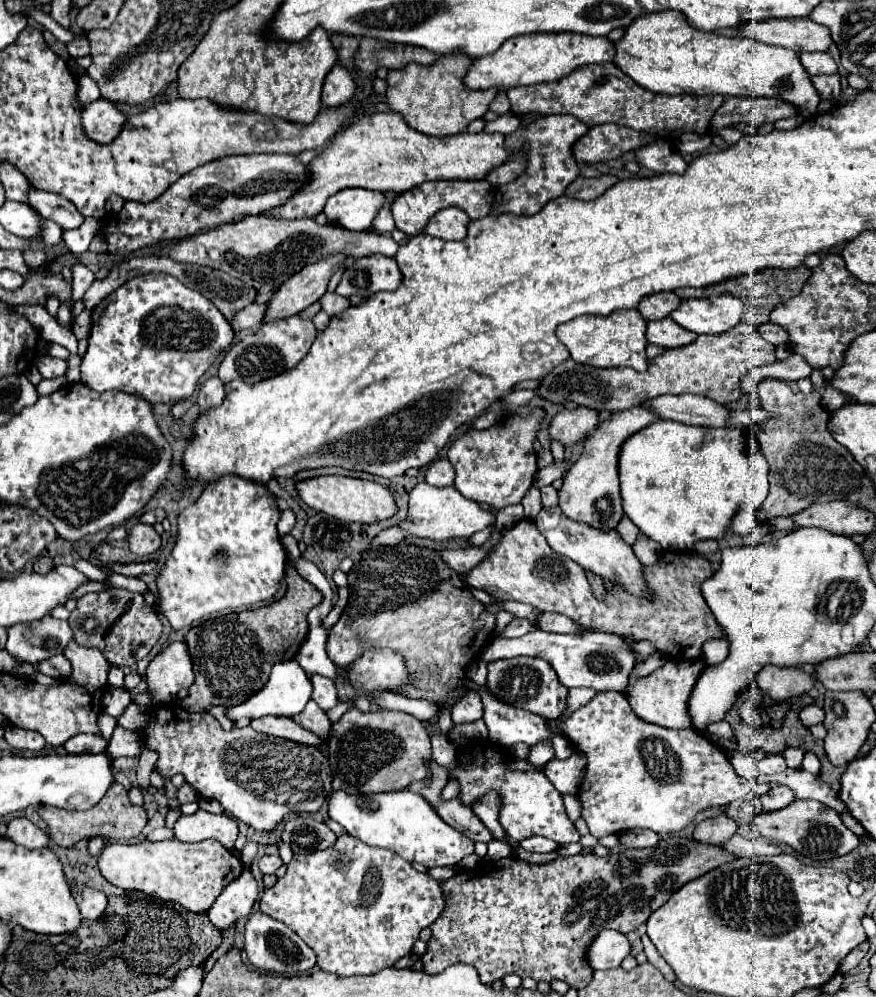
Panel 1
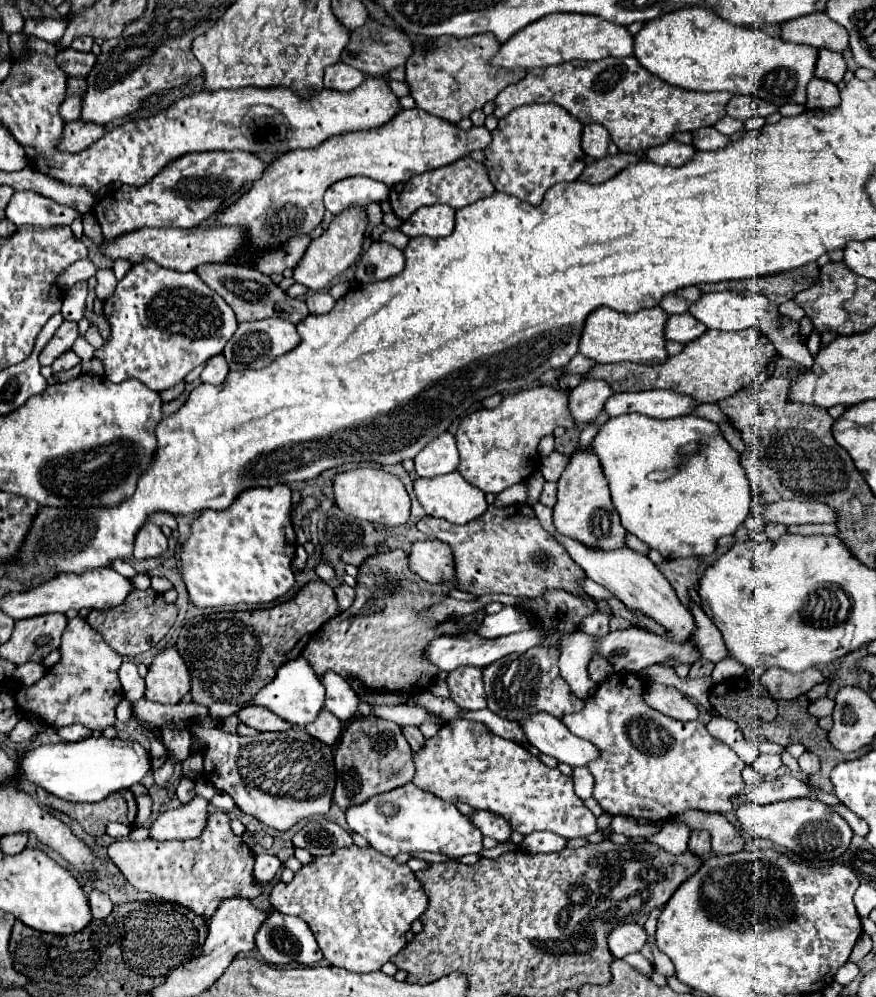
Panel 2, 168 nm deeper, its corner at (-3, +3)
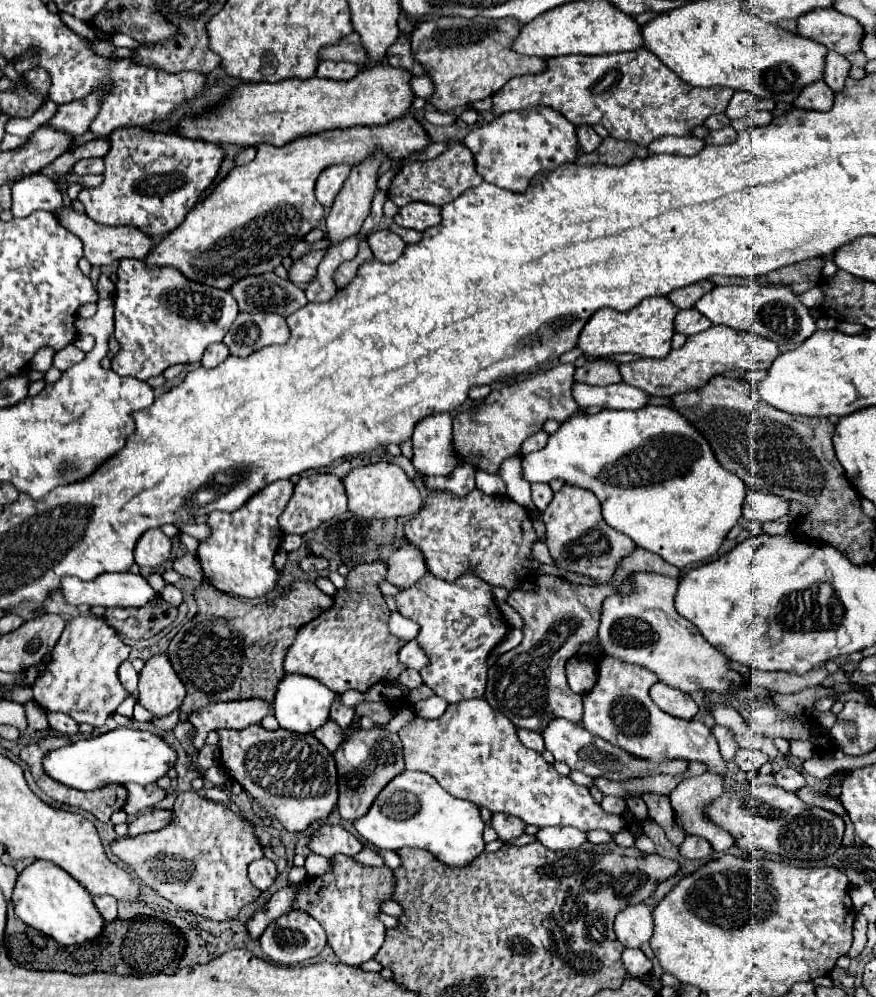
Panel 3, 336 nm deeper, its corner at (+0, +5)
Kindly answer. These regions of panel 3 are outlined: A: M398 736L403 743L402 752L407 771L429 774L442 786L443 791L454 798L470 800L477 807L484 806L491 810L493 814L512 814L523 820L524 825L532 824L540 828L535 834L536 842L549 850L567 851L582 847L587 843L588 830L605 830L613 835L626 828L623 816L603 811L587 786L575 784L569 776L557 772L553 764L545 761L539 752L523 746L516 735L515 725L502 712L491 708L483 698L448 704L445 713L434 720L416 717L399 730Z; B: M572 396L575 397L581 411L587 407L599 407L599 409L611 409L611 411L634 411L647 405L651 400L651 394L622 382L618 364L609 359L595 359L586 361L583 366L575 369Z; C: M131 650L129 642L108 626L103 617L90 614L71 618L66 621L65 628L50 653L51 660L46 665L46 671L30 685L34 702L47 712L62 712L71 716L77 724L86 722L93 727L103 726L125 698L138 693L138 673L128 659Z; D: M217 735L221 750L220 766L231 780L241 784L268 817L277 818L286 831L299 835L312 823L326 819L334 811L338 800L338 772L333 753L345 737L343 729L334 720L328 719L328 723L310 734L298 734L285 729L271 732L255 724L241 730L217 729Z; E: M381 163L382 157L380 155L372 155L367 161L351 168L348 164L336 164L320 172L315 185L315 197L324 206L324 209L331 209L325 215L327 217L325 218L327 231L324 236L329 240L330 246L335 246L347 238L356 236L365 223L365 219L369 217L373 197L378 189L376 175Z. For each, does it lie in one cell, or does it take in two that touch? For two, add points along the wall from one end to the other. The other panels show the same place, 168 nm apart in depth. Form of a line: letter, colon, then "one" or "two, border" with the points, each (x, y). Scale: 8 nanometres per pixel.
A: two, border (540, 828), (552, 825), (571, 825), (585, 833)
B: two, border (621, 381), (606, 385), (574, 383)
C: two, border (127, 659), (117, 668), (117, 677), (120, 683), (131, 693)
D: two, border (312, 735), (322, 743), (332, 753)
E: two, border (351, 168), (336, 194), (330, 206), (331, 208)

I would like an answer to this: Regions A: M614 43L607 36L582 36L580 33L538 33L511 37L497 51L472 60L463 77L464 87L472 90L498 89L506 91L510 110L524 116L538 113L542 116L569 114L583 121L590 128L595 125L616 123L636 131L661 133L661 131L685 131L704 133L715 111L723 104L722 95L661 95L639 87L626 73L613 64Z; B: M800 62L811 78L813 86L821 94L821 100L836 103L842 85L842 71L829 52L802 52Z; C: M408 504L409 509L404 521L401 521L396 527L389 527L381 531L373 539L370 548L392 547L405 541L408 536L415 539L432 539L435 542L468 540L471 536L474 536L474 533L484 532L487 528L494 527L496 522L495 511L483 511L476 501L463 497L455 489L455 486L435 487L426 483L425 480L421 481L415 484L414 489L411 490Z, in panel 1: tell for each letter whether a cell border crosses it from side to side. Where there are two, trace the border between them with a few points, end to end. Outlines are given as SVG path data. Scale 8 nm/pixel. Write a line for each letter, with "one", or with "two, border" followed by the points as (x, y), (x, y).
A: two, border (611, 62), (585, 64), (559, 80), (511, 87), (506, 92)
B: two, border (841, 73), (824, 73), (810, 77)
C: one

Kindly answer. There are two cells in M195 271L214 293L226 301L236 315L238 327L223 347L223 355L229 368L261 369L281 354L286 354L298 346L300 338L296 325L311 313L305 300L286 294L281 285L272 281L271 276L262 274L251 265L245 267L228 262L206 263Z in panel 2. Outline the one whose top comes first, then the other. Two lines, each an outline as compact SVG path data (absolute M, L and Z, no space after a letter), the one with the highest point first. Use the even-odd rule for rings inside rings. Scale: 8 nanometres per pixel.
M228 262L223 264L206 263L206 265L198 267L195 271L201 280L209 288L212 288L214 293L220 295L230 308L234 310L238 323L275 317L298 325L298 322L301 322L303 318L306 318L311 313L305 300L293 298L286 294L281 285L272 281L271 276L262 274L262 272L255 270L251 265L245 267Z
M263 318L249 322L239 322L234 335L226 346L223 347L223 355L228 367L232 370L255 368L261 369L268 366L272 360L286 354L300 342L296 325L282 318Z

